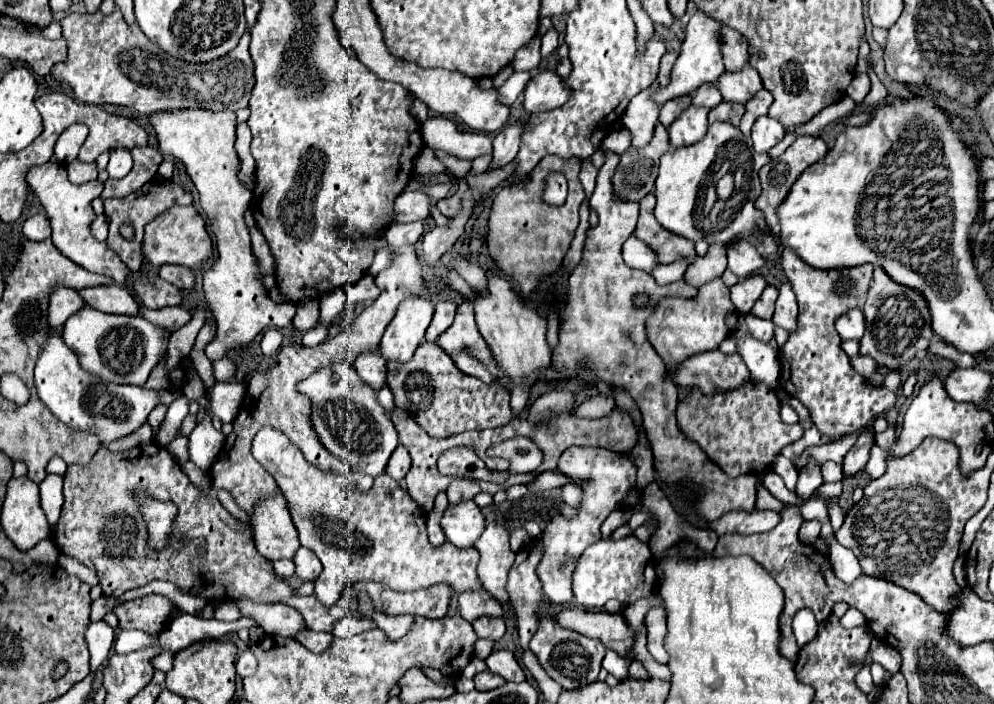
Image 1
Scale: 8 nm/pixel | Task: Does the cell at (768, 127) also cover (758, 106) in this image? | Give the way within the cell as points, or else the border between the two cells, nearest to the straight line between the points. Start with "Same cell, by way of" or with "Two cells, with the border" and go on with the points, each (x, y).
Two cells, with the border (751, 137), (751, 129), (754, 125), (754, 122), (756, 122), (758, 118), (768, 115)

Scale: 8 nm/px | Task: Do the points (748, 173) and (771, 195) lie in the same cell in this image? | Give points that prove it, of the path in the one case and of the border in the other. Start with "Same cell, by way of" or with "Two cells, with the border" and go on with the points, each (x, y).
Two cells, with the border (770, 160), (759, 171), (762, 193), (758, 198), (757, 207), (764, 213), (767, 229), (773, 235), (778, 236)

